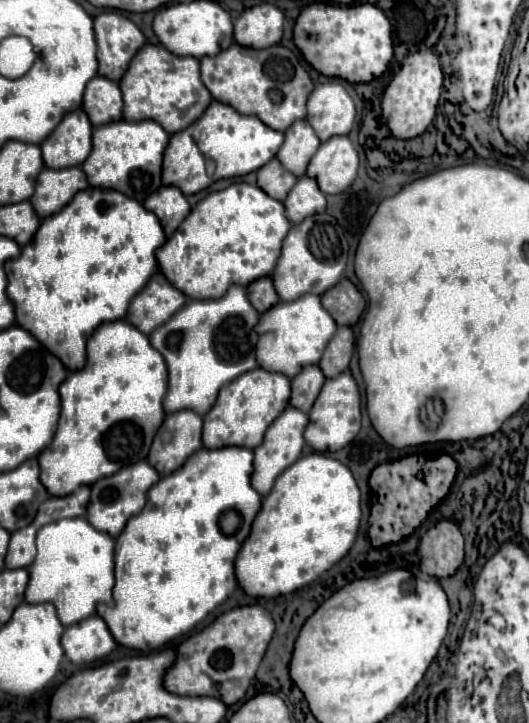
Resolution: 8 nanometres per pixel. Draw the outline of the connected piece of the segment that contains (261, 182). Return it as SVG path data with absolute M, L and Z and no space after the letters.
M278 159L268 161L258 171L258 187L268 195L272 195L274 199L284 201L294 183L296 183L296 177L290 171L286 171Z

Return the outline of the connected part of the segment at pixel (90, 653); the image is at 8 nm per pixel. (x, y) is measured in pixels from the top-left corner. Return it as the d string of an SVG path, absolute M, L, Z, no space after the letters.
M92 615L80 623L66 627L62 643L64 655L78 665L92 663L108 655L116 647L116 641L112 639L104 619L100 619L98 615Z

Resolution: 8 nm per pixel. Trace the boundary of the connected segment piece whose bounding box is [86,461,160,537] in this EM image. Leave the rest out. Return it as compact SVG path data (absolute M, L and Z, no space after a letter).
M140 461L136 465L130 465L122 471L118 471L116 475L112 477L104 477L100 481L96 481L92 485L92 499L88 503L88 523L92 523L92 527L96 527L98 531L104 531L112 537L118 537L120 531L124 529L126 521L140 513L144 509L144 503L146 503L146 495L148 495L148 489L160 479L160 475L156 473L156 469L148 463L148 461Z

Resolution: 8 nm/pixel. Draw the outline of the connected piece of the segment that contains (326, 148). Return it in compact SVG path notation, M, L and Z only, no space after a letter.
M336 136L318 147L306 175L318 181L320 191L342 193L354 181L358 163L358 153L348 136Z

